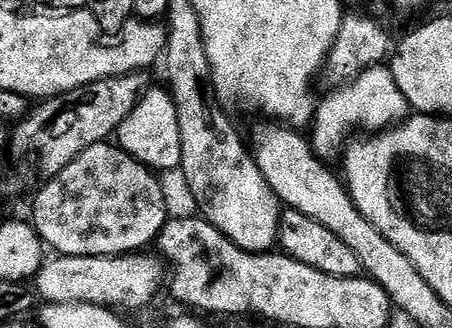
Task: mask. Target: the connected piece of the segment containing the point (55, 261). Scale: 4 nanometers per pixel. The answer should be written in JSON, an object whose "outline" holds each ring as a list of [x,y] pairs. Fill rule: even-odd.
{"outline":[[[137,252],[135,254],[122,254],[114,258],[106,256],[52,256],[45,261],[37,272],[34,279],[34,290],[45,303],[48,304],[90,304],[91,306],[106,306],[109,310],[125,312],[124,310],[144,310],[160,294],[160,285],[166,282],[166,266],[159,257],[151,258],[148,252]]]}

